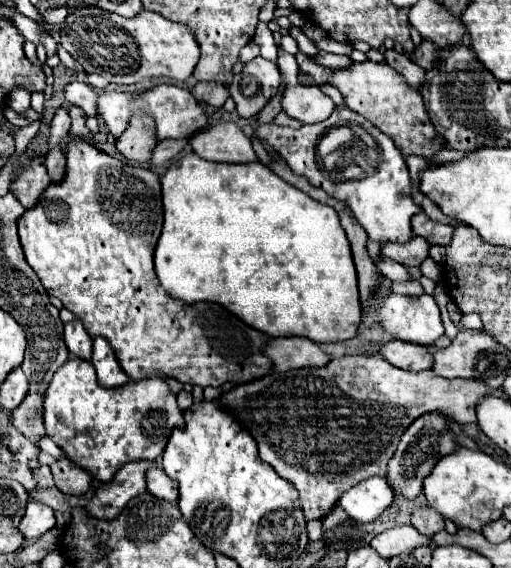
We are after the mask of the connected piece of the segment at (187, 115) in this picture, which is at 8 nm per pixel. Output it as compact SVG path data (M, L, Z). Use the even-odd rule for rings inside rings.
M155 85L151 89L141 91L125 91L125 93L99 93L97 97L97 117L103 119L107 133L111 133L115 139L121 137L121 133L131 123L131 117L135 113L147 113L155 121L155 133L157 141L165 139L189 139L197 131L201 131L207 125L207 115L203 107L195 101L195 97L177 85Z

